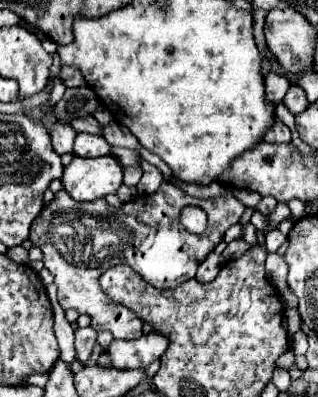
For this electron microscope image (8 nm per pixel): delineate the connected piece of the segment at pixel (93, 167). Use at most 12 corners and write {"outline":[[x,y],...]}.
{"outline":[[114,156],[72,158],[62,188],[80,202],[118,190]]}

